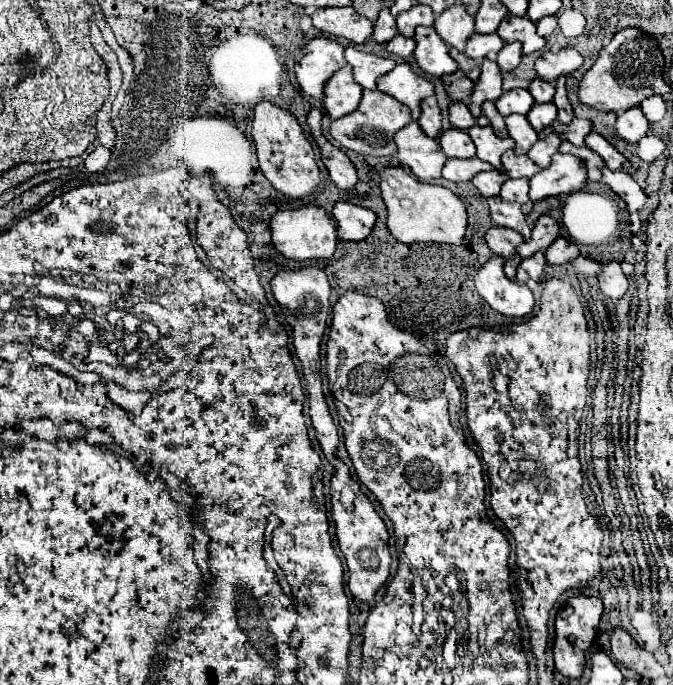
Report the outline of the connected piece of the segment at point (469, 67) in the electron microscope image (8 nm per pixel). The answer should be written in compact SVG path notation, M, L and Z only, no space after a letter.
M451 48L449 50L449 54L457 60L457 64L459 64L459 68L467 74L467 78L471 78L473 82L477 82L479 80L479 74L481 74L481 66L473 60L473 58L467 58L467 54L463 54L463 52L459 52L459 50L455 50L455 48Z

